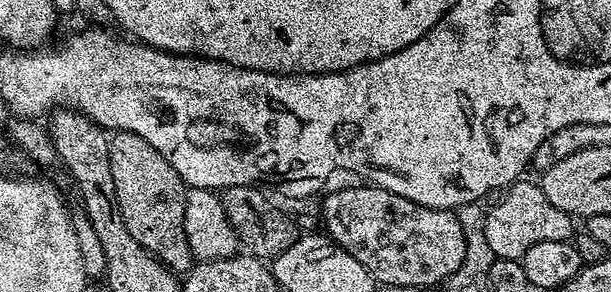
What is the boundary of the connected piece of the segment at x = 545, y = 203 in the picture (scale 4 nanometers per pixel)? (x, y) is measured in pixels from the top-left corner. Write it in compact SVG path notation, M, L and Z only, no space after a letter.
M518 180L502 193L499 201L492 203L484 215L485 246L493 258L520 259L527 248L540 244L542 240L570 241L574 237L574 219L567 212L555 208L547 196L543 196L536 181Z

